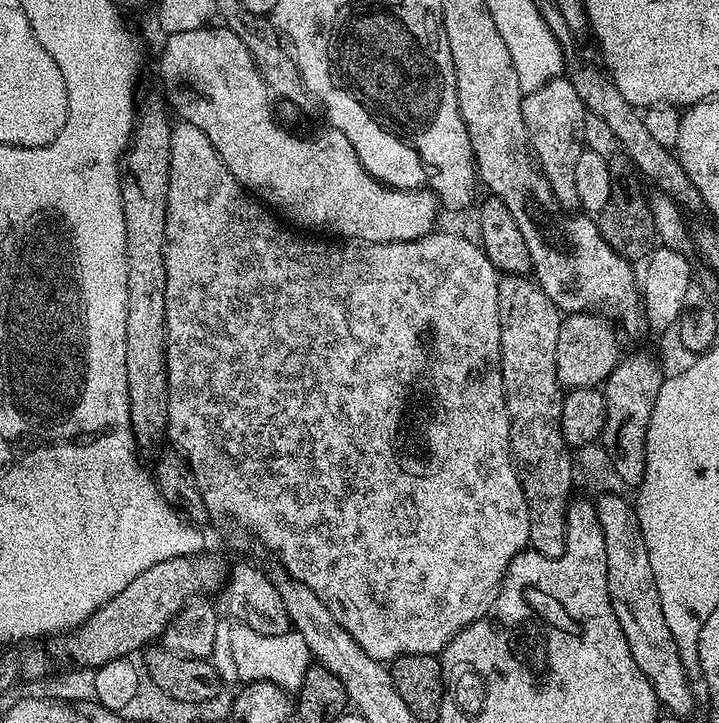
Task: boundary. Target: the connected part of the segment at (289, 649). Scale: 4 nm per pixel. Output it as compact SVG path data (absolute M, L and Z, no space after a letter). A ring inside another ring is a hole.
M236 622L231 626L233 628L228 632L228 640L232 643L232 664L241 676L241 681L265 680L277 684L289 694L299 693L306 678L306 670L310 667L306 638L302 638L295 630L289 630L281 636L267 636L258 634L258 630L250 630L248 624Z

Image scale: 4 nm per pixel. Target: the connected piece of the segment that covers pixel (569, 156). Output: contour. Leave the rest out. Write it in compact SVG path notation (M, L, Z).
M568 78L546 82L546 86L527 93L522 102L522 118L526 122L533 157L552 187L556 201L565 210L575 209L578 204L574 166L578 166L578 158L586 150L584 116L586 117L586 109L582 98L578 98L578 90L574 90L572 81Z

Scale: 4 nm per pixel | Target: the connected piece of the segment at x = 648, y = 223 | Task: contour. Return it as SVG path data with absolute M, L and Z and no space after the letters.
M616 150L608 156L610 170L610 199L598 213L600 237L629 262L643 261L657 247L658 237L654 226L654 214L649 193L644 193L645 185L638 175L632 160L623 150Z

